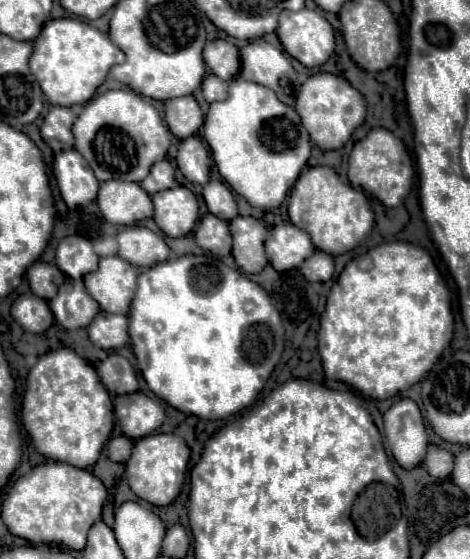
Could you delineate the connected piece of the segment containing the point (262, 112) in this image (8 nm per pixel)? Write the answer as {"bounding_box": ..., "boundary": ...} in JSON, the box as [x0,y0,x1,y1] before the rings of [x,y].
{"bounding_box":[203,77,311,211],"boundary":[[[241,77],[229,81],[229,97],[225,101],[209,105],[203,125],[203,139],[209,143],[215,165],[225,183],[233,187],[233,191],[237,191],[241,197],[245,197],[249,205],[265,211],[275,211],[283,203],[289,189],[295,185],[301,169],[307,165],[311,153],[311,139],[297,111],[281,103],[271,89],[253,81],[245,81]]]}

